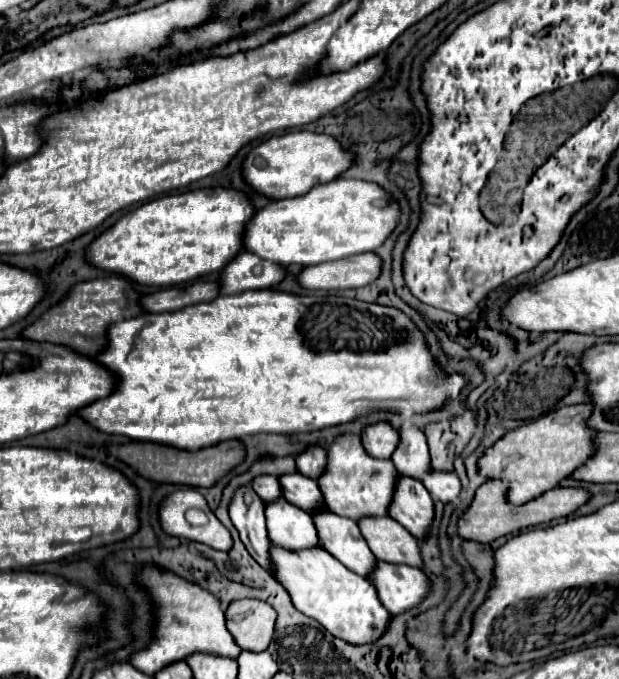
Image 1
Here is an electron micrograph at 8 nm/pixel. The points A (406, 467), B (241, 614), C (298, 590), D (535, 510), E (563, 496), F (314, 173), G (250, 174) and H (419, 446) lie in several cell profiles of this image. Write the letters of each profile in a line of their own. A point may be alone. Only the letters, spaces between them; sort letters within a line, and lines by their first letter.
A H
B
C
D E
F G

